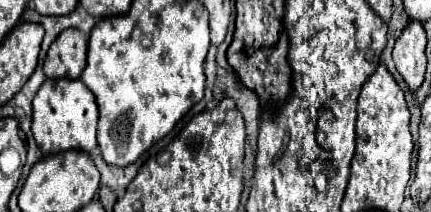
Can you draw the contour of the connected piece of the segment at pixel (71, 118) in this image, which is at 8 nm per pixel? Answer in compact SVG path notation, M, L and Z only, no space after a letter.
M47 79L33 99L33 125L35 143L43 155L55 155L67 149L89 153L97 141L97 103L95 95L83 85L81 79Z

